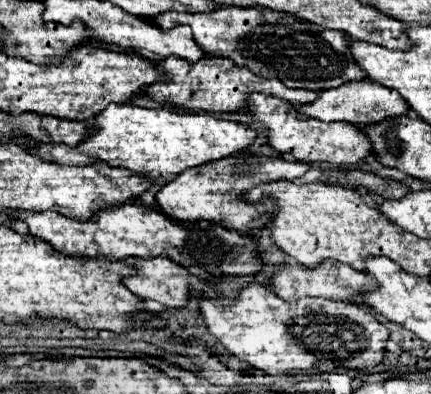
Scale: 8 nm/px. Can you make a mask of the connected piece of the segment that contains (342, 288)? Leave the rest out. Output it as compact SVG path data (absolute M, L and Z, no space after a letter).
M331 259L323 261L317 269L287 265L287 267L279 269L273 277L273 289L275 289L277 297L281 297L289 303L297 301L301 297L323 297L323 299L333 299L333 301L355 303L355 297L363 295L363 291L371 291L371 287L375 287L375 279L371 279L371 275L365 275L361 271L351 269L349 265L331 261Z

